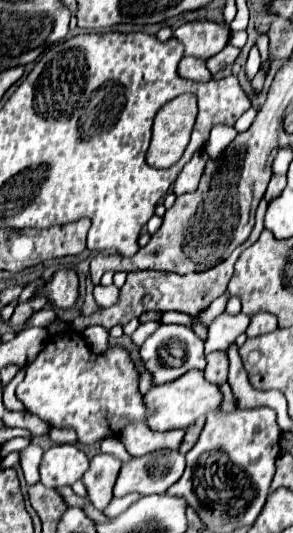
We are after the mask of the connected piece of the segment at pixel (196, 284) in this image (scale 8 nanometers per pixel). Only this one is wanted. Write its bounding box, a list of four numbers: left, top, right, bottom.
[71,200,267,332]

